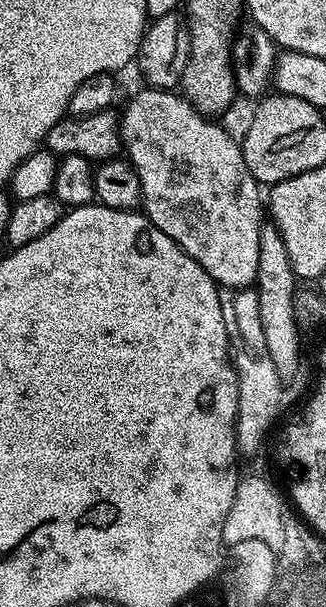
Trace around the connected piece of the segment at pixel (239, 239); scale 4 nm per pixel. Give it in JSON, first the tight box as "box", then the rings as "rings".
{"box":[120,86,264,289],"rings":[[[147,86],[145,90],[140,92],[139,95],[132,96],[127,101],[126,108],[120,111],[120,134],[125,154],[140,177],[140,187],[142,189],[141,206],[144,208],[146,218],[150,220],[152,225],[156,225],[156,229],[160,229],[168,237],[172,237],[172,241],[176,241],[176,245],[180,245],[180,249],[184,249],[184,253],[188,253],[188,257],[192,257],[197,261],[204,269],[204,273],[208,273],[208,277],[212,277],[219,288],[237,289],[251,286],[256,277],[256,264],[260,262],[260,229],[264,222],[264,195],[263,192],[262,195],[258,192],[261,191],[260,184],[252,177],[252,173],[244,161],[239,140],[237,138],[233,139],[218,124],[221,122],[213,121],[211,118],[200,114],[188,102],[186,96],[177,90],[162,91],[160,88],[152,86]]]}

